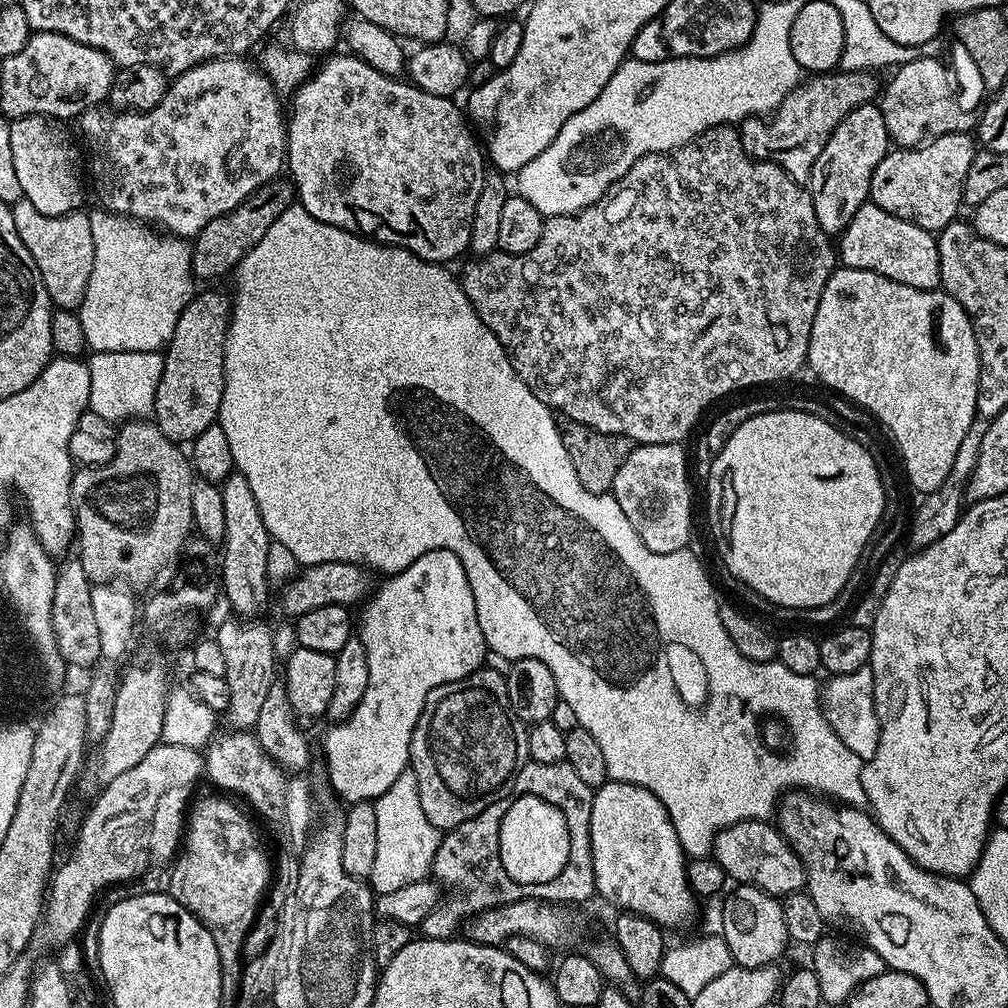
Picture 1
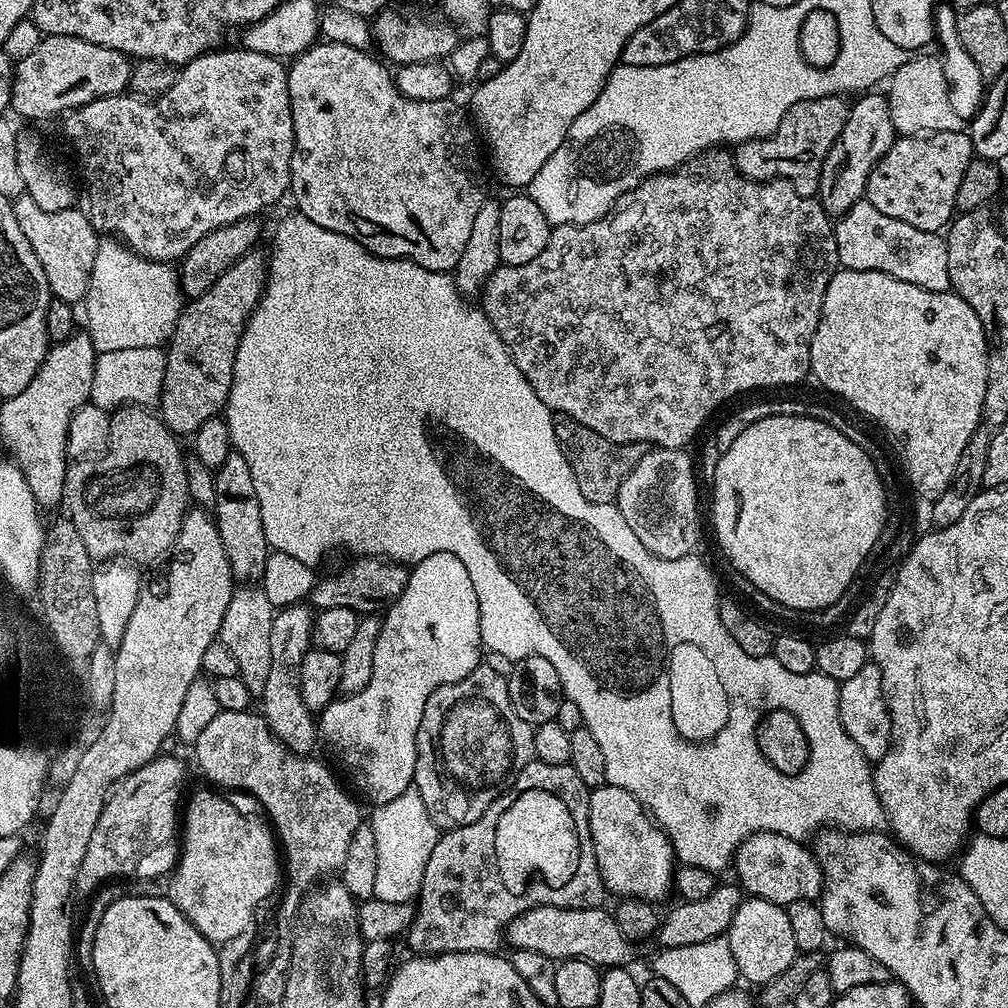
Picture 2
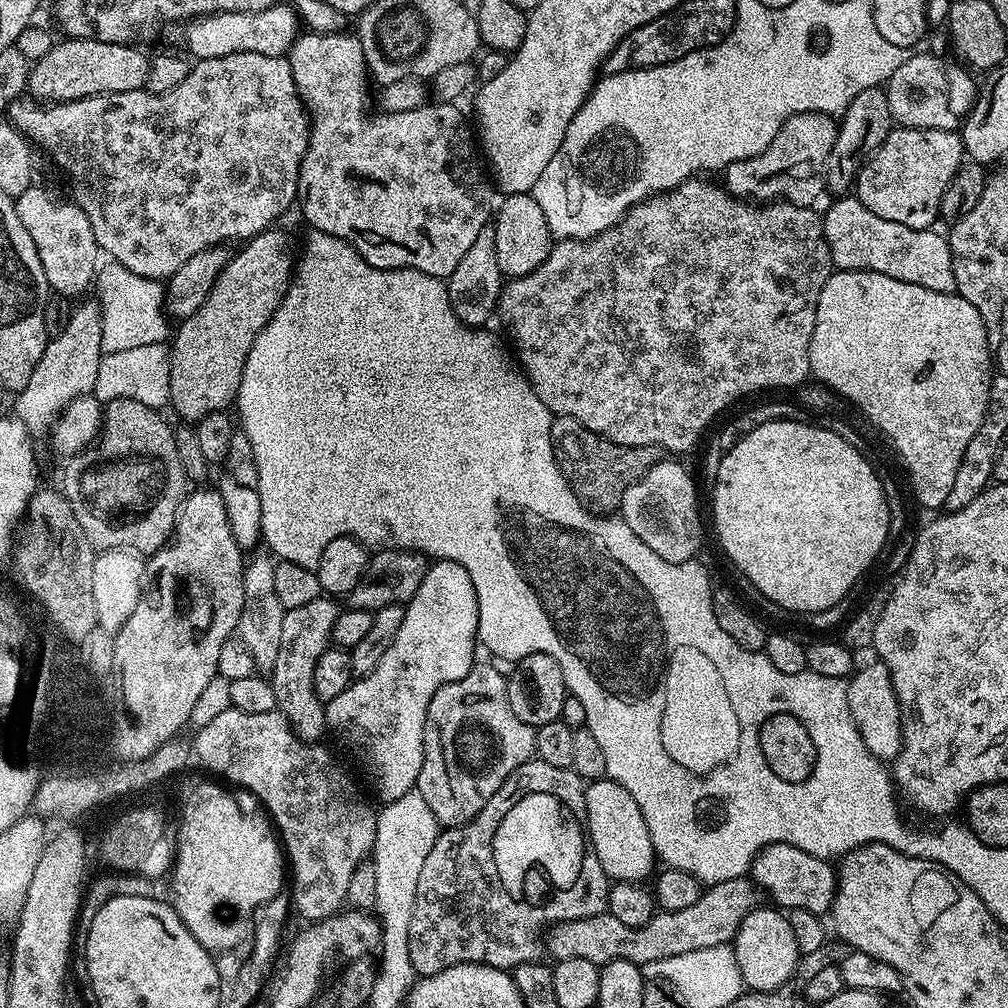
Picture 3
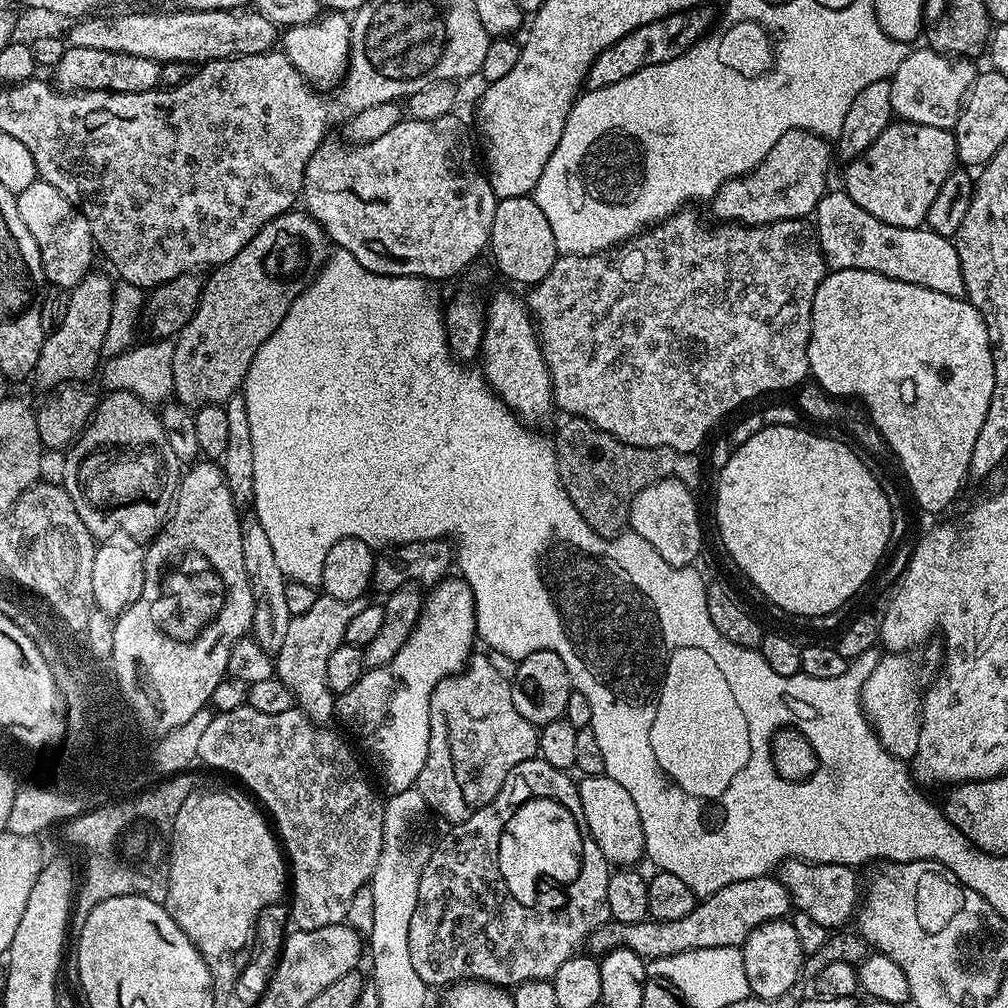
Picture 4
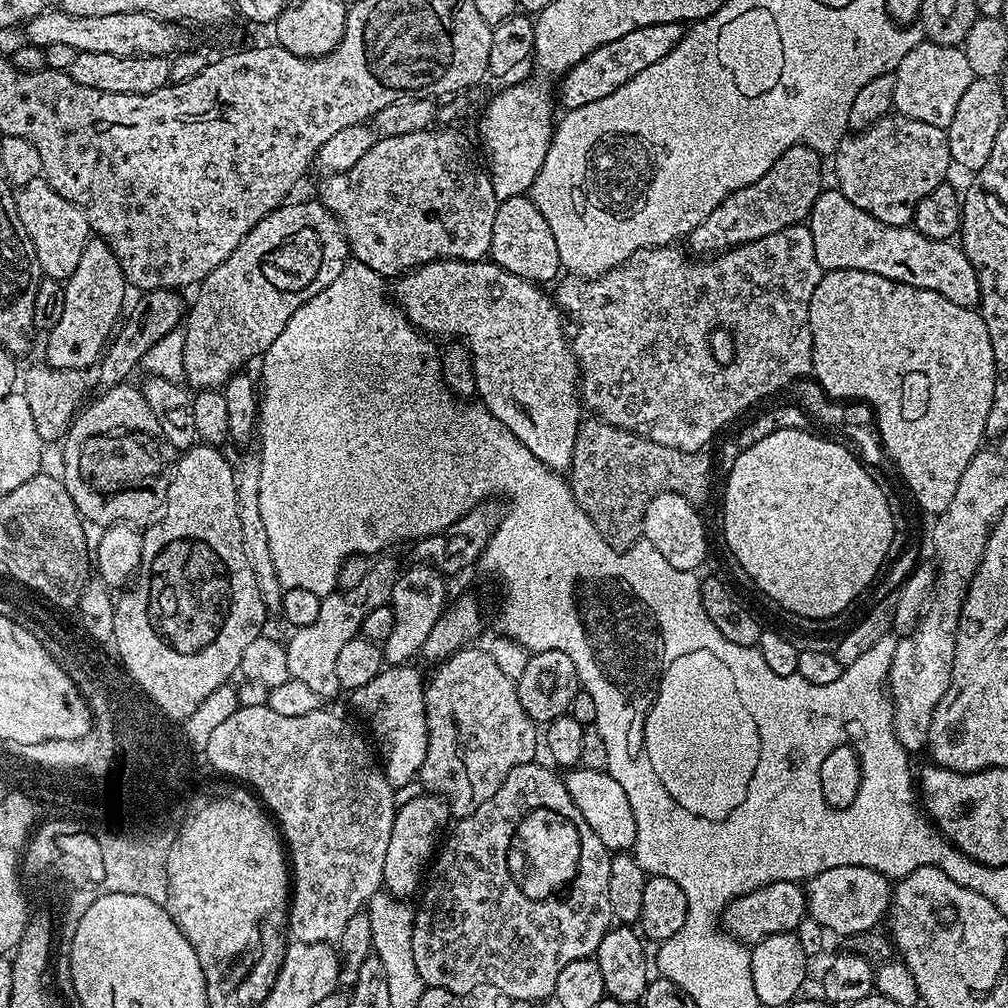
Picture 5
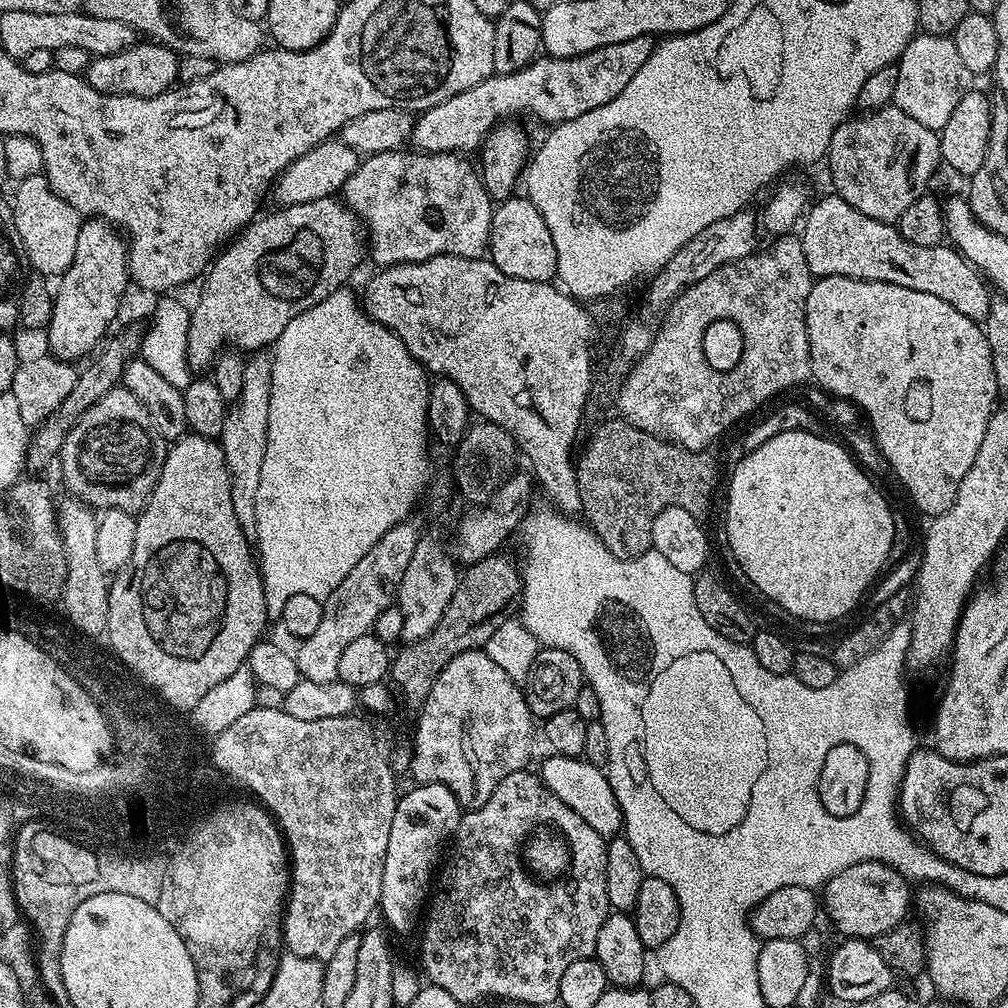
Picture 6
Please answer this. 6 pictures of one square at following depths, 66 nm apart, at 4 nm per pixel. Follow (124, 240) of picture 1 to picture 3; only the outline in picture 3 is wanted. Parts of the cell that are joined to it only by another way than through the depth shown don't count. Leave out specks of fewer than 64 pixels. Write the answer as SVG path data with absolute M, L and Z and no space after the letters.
M115 262L105 265L97 271L94 281L94 300L100 306L102 318L101 353L118 354L118 350L165 343L170 336L170 320L164 311L165 285L158 280L142 278Z

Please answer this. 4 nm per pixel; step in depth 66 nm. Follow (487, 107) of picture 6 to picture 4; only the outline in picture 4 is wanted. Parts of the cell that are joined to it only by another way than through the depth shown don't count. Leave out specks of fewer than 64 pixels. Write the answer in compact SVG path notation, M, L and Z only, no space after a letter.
M707 6L687 8L681 12L671 12L666 18L650 22L646 26L638 26L638 30L630 30L618 42L606 46L598 58L590 66L586 84L588 88L614 86L614 82L622 82L622 78L630 78L630 74L638 74L646 66L658 66L678 58L686 50L693 48L703 36L707 36L714 24L714 12Z

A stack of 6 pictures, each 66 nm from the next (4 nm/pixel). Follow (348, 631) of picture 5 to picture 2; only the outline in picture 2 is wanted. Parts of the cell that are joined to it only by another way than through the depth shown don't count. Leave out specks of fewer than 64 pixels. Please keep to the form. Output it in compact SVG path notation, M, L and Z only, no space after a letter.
M304 602L281 608L275 613L270 633L270 674L267 675L262 693L264 721L268 723L272 733L288 745L291 752L297 752L299 756L309 755L313 751L312 747L315 746L316 740L318 744L318 720L306 706L300 689L300 667L302 660L313 647L313 625L313 609Z

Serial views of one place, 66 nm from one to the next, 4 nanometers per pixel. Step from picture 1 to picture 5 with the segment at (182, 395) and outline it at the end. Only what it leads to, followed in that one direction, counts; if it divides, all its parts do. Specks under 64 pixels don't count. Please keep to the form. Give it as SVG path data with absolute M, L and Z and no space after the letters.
M316 198L304 200L301 204L292 203L285 202L279 208L274 209L269 216L262 218L262 222L258 222L258 226L254 226L254 230L250 230L250 234L246 234L246 238L242 238L242 242L230 254L230 258L226 258L226 262L222 262L222 266L218 266L205 280L200 281L195 289L195 292L197 291L196 301L193 304L191 301L190 307L186 312L186 323L183 325L184 349L182 350L182 366L184 367L184 380L189 389L223 389L224 383L231 376L235 376L237 372L248 366L244 364L250 363L255 356L256 359L263 357L264 352L270 350L274 338L278 338L278 334L282 334L286 322L290 322L290 314L294 314L294 310L298 310L298 306L310 302L310 298L322 294L322 290L326 290L326 286L330 286L330 282L334 282L334 278L338 278L338 274L342 274L345 264L349 263L348 240L344 237L344 229L340 227L339 220L333 216L332 212Z

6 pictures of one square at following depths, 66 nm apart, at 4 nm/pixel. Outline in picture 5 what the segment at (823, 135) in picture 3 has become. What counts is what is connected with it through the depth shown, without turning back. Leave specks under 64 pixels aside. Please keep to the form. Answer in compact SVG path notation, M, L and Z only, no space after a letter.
M795 144L786 149L750 186L742 190L734 190L714 210L710 210L710 218L686 237L686 244L693 248L696 254L719 254L736 248L740 244L748 244L758 238L766 238L766 234L780 232L792 224L807 221L812 213L812 204L822 191L820 185L821 153L815 152L806 144Z

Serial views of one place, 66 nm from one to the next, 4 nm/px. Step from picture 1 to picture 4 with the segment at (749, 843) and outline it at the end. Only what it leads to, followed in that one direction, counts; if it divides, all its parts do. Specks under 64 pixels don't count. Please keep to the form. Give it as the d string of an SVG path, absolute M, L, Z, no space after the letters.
M787 859L778 869L778 879L782 886L790 894L795 911L810 914L814 922L818 922L823 928L829 930L840 930L845 927L844 924L853 919L858 905L862 899L862 880L856 877L857 869L846 864L809 864L807 860Z

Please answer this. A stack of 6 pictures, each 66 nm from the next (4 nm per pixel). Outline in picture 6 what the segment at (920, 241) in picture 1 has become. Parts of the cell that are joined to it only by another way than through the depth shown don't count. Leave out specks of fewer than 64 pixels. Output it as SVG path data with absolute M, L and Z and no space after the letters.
M835 194L824 196L817 204L815 201L809 207L802 221L803 228L804 233L799 233L798 238L802 242L802 250L806 250L806 264L810 266L813 277L845 276L859 280L890 282L894 286L906 286L906 290L922 290L922 294L934 294L934 298L942 298L942 302L950 302L954 310L966 314L966 318L971 320L984 322L988 319L988 311L994 299L989 285L976 271L976 267L947 243L938 246L914 246L914 242L908 242L906 238L902 238L899 227L895 223L870 218L862 214L862 210L854 210L850 202Z

